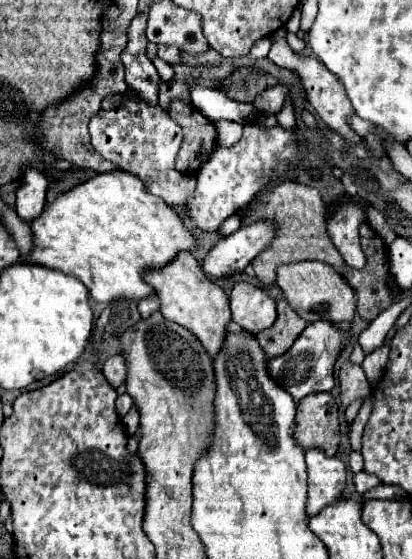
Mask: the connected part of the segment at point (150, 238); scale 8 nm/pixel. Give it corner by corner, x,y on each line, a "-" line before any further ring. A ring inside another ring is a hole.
122,169
98,173
60,193
30,223
30,229
34,247
20,259
78,277
90,297
100,303
116,297
140,301
152,295
154,291
142,281
142,273
164,267
180,251
192,251
194,245
192,235
172,207
150,195
136,175

